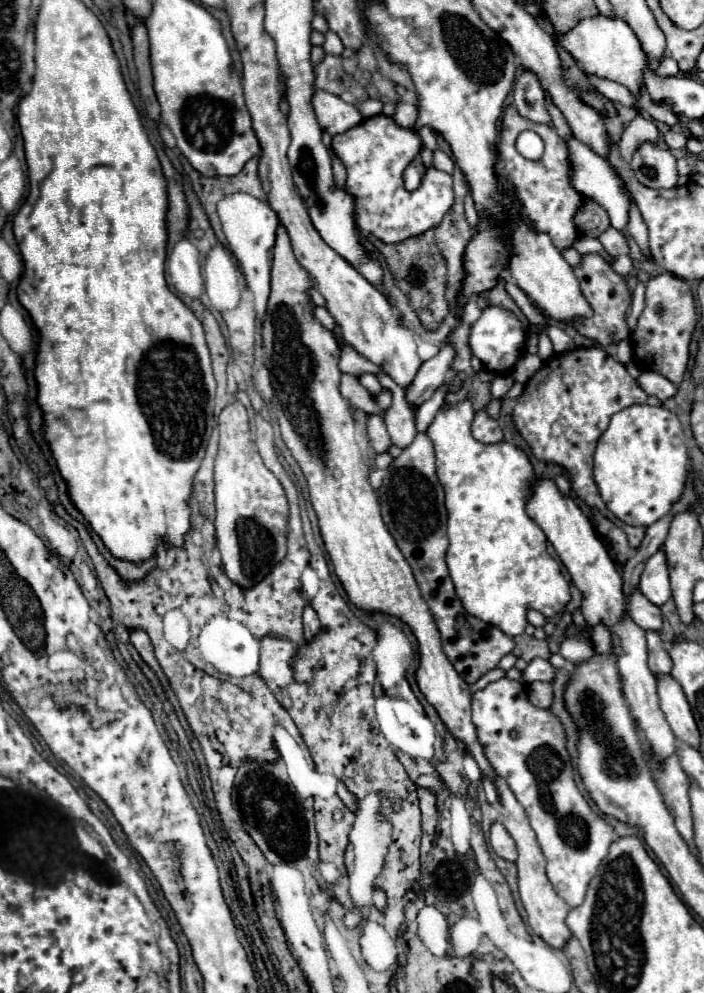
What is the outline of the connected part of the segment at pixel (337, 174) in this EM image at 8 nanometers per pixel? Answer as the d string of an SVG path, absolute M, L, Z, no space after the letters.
M333 158L331 160L331 166L333 166L333 178L335 178L335 186L337 188L343 188L345 186L345 168L343 168L343 164L341 164L341 160L337 160L337 158Z

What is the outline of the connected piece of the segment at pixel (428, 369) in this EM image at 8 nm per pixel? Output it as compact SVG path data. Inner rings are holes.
M449 342L441 348L441 352L435 358L427 360L419 368L413 384L405 392L407 402L421 406L425 400L429 400L433 396L433 392L445 382L451 366L453 366L453 358L455 358L455 346Z

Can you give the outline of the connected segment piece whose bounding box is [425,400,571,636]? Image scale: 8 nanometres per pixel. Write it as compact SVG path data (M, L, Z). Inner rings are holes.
M469 400L459 402L455 408L443 406L425 432L435 446L437 476L445 490L445 506L449 512L447 566L457 596L469 614L481 618L491 626L501 628L509 636L519 636L525 632L529 610L537 610L545 618L551 618L569 604L571 600L569 582L563 578L559 564L547 552L545 532L525 512L531 494L531 484L537 480L527 454L509 442L501 444L477 442L471 436L473 416L475 410Z

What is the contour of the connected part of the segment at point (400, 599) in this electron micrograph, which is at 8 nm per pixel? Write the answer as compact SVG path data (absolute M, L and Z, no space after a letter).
M279 224L273 246L271 294L263 320L263 344L265 360L273 376L275 414L283 442L307 478L309 498L319 518L325 550L331 556L335 574L339 576L349 600L361 610L393 614L411 626L421 654L421 662L415 672L419 690L439 712L449 732L467 746L467 752L475 758L481 772L493 780L495 770L485 760L471 720L471 688L465 680L461 680L461 676L457 676L455 668L443 654L441 634L433 614L421 598L413 572L381 518L379 502L369 484L369 468L363 462L355 440L351 406L339 392L339 344L333 332L315 318L315 304L307 294L311 286L313 280L309 272L295 260L287 230Z

